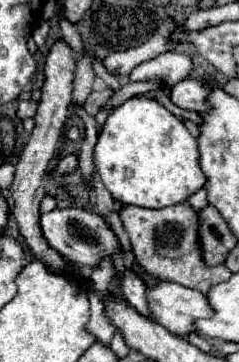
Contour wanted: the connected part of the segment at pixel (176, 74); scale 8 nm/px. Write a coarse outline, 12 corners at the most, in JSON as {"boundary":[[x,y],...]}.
{"boundary":[[168,51],[140,63],[130,81],[162,79],[166,89],[186,79],[184,57]]}

